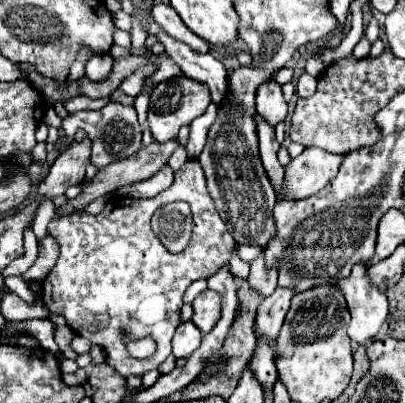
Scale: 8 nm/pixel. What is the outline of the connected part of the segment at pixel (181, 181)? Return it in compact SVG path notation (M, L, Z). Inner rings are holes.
M189 159L187 163L183 163L183 167L175 171L173 185L167 191L159 193L155 199L133 201L133 199L123 197L123 203L109 201L99 215L73 213L69 217L51 219L47 233L55 237L59 245L59 259L55 267L49 271L49 275L43 279L43 293L41 293L43 305L51 313L63 315L67 319L67 325L77 335L99 345L107 355L107 363L123 377L129 377L133 373L143 375L151 369L157 369L171 355L171 339L173 339L175 329L181 323L179 313L181 313L185 289L193 281L209 279L215 271L225 267L231 259L231 251L235 249L235 241L231 239L231 233L227 231L223 219L215 211L215 205L211 203L211 197L207 195L205 175L197 159ZM171 201L189 203L191 215L193 215L193 235L191 235L189 245L181 253L169 253L163 247L163 243L157 239L157 235L151 231L151 225L149 225L153 211ZM121 333L125 333L131 339L153 337L157 343L157 351L147 359L133 359L127 353Z

